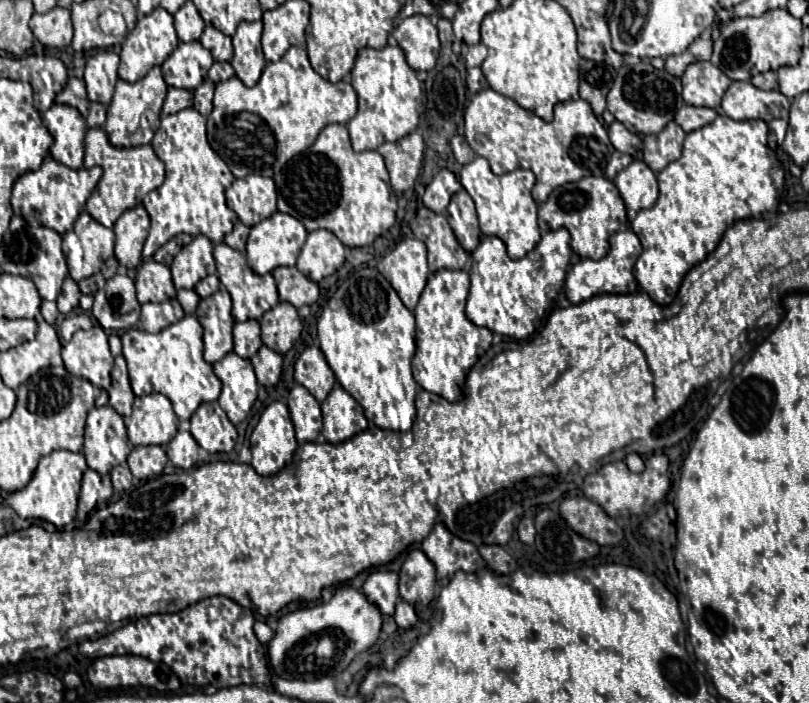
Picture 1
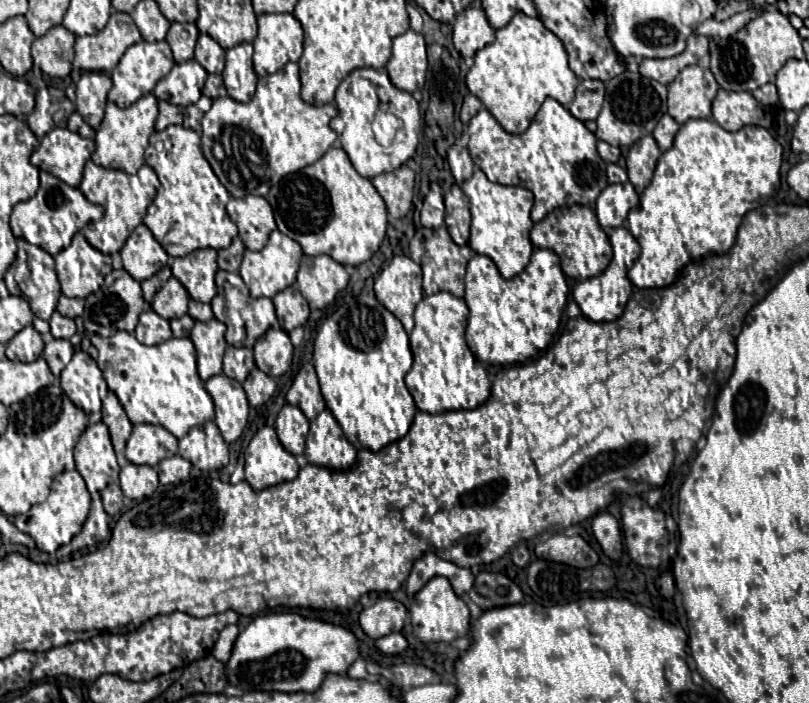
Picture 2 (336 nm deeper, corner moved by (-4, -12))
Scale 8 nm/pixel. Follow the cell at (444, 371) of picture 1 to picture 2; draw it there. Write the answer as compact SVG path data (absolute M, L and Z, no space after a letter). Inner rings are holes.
M452 293L426 295L414 313L416 325L410 333L410 349L414 365L406 375L406 387L420 411L444 413L460 409L476 409L490 397L490 381L484 365L466 345L464 331L468 323L468 305Z

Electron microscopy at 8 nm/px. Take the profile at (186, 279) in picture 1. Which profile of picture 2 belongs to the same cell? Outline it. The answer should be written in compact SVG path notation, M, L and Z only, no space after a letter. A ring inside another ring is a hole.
M196 249L186 257L176 257L170 265L172 275L180 279L190 297L200 303L210 303L216 295L214 275L218 271L214 249Z

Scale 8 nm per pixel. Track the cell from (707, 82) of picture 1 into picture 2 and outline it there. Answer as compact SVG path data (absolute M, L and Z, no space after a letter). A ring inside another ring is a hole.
M690 65L668 85L668 115L680 125L688 119L710 119L716 91L718 83L712 71L700 65Z

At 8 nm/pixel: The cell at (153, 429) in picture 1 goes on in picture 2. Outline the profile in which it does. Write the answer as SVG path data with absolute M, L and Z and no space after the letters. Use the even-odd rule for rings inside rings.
M136 425L126 443L126 459L134 465L156 467L160 459L178 453L178 439L160 425Z

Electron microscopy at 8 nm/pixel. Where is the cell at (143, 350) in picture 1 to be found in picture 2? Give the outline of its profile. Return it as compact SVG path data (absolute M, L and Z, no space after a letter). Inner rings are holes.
M118 331L111 337L92 337L92 345L98 349L98 367L108 383L108 389L116 393L132 425L152 423L162 425L174 437L184 437L192 427L214 419L214 403L204 389L196 371L196 349L190 339L168 339L160 345L144 345L134 333Z

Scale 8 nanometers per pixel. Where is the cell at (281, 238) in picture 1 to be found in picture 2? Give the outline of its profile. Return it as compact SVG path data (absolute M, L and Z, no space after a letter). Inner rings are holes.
M272 231L262 251L246 251L240 265L240 277L250 289L250 297L274 297L278 291L294 285L302 255L302 247L294 239L282 235L280 231Z

